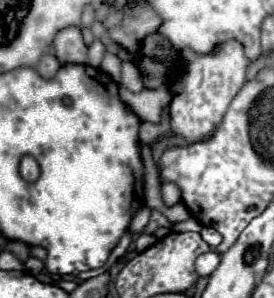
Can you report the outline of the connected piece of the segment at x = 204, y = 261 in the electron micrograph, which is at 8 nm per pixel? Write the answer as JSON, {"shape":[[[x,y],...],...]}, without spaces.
{"shape":[[[208,251],[208,253],[202,253],[198,259],[196,259],[196,273],[200,277],[208,277],[220,263],[220,255],[216,251]]]}

